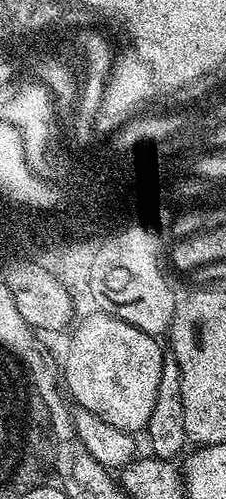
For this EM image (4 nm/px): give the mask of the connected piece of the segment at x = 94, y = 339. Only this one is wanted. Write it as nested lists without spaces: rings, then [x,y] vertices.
[[[98,315],[87,316],[79,325],[74,325],[76,328],[71,336],[71,345],[67,348],[67,361],[63,360],[61,364],[61,376],[65,384],[67,380],[66,391],[71,400],[76,400],[74,403],[78,407],[109,422],[109,426],[132,434],[142,433],[149,422],[149,414],[153,414],[153,402],[157,402],[157,385],[163,377],[164,349],[159,349],[160,341],[154,335],[143,332],[137,326],[117,316]]]

